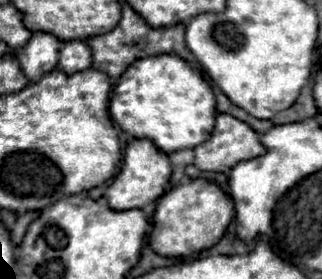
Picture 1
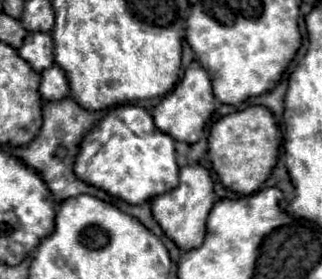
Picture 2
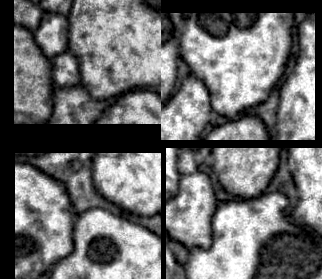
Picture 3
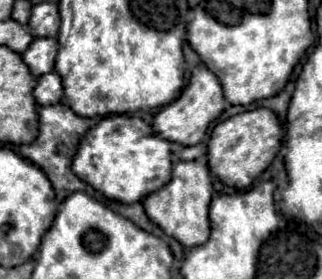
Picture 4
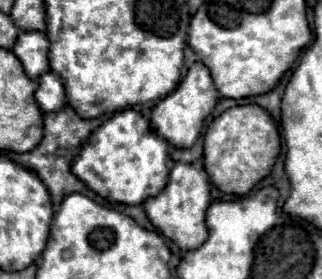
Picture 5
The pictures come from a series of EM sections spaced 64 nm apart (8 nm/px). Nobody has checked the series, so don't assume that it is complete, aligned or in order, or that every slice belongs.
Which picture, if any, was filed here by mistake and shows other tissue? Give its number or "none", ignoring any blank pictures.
none

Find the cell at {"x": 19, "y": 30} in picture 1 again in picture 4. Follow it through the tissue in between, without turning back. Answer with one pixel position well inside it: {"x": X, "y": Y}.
{"x": 9, "y": 34}

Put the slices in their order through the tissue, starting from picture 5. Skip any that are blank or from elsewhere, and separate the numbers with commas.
5, 4, 2, 3, 1

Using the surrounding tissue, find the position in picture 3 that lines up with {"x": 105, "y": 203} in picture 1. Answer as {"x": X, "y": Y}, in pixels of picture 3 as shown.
{"x": 197, "y": 78}

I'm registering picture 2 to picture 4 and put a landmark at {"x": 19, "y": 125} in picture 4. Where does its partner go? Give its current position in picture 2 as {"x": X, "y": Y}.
{"x": 23, "y": 125}

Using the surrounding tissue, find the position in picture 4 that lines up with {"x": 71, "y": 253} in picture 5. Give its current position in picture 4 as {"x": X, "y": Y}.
{"x": 67, "y": 252}

